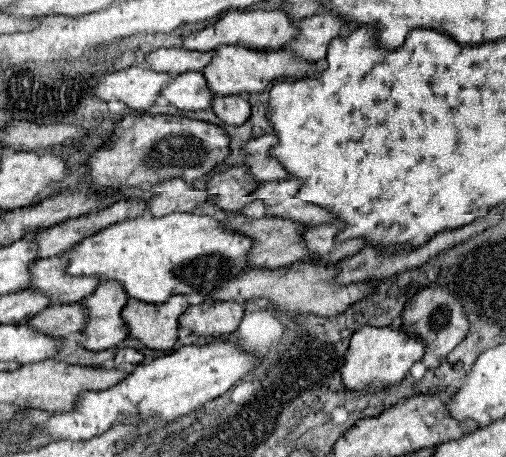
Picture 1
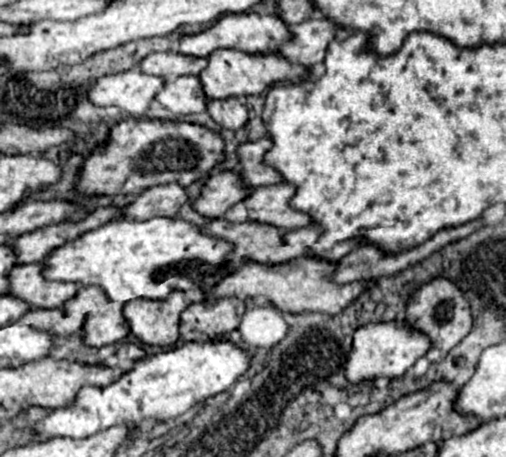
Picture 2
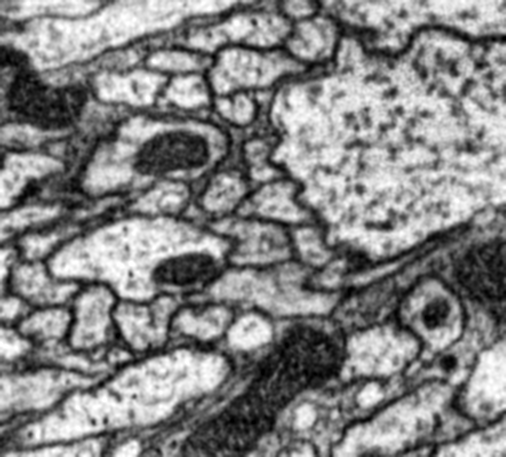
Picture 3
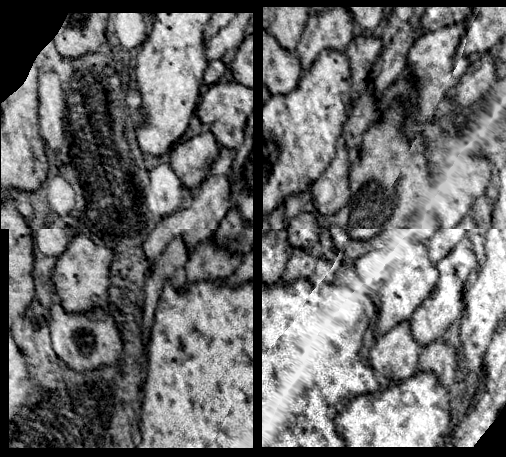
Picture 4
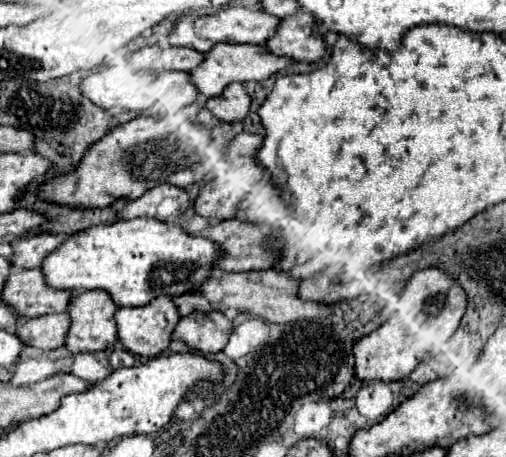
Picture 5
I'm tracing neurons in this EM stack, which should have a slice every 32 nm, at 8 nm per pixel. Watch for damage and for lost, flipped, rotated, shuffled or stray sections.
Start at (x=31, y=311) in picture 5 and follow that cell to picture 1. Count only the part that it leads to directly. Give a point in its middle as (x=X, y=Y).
(x=51, y=276)

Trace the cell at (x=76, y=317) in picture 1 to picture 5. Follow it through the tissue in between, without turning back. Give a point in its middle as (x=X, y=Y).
(x=48, y=332)

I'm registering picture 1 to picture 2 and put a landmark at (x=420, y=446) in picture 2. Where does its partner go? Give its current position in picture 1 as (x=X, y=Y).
(x=417, y=450)

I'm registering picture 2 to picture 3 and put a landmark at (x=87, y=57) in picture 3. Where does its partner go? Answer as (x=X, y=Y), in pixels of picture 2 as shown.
(x=77, y=61)

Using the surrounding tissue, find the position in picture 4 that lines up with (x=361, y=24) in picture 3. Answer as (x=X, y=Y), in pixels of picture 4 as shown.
(x=381, y=406)

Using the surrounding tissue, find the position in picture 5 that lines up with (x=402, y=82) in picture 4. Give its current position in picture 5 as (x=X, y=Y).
(x=37, y=202)

